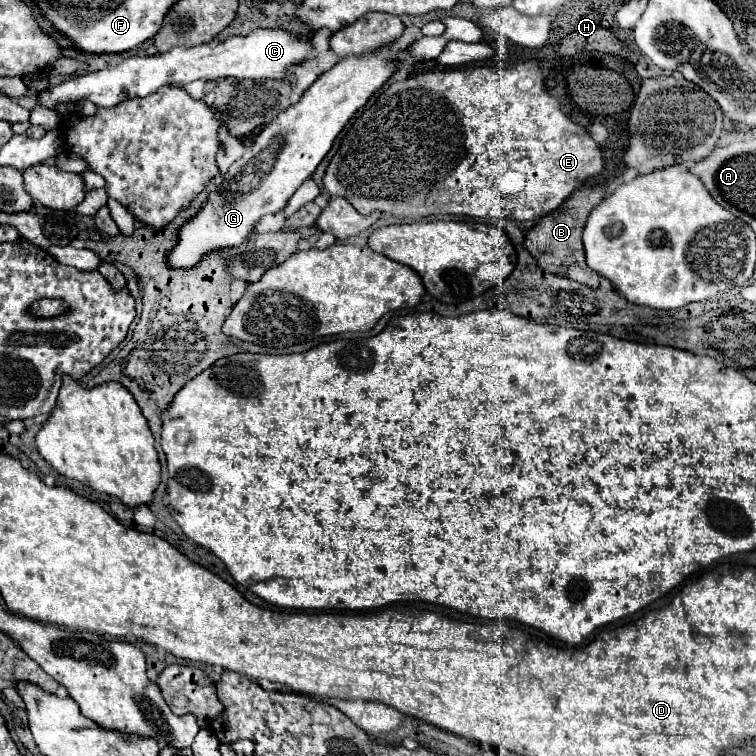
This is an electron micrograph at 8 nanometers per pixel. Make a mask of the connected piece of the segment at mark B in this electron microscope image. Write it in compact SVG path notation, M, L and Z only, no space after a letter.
M580 186L576 192L572 192L572 196L568 196L568 200L564 200L564 204L560 204L560 208L556 208L556 212L542 216L538 220L538 224L534 224L526 232L524 244L526 244L528 252L536 258L536 262L542 270L556 274L556 276L570 278L570 280L586 284L590 288L598 288L600 276L596 272L592 272L584 260L582 228L584 228L586 218L592 212L592 208L598 202L602 202L604 194L606 194L606 186Z

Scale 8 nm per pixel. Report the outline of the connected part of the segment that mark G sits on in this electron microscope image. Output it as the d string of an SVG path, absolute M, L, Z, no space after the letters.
M382 48L380 52L372 52L370 56L348 56L344 60L340 60L330 72L322 74L306 92L304 96L292 104L290 108L286 108L284 112L280 112L254 140L252 148L240 158L236 160L228 172L224 174L224 182L218 186L218 190L214 194L208 194L208 200L202 204L202 208L188 220L182 224L182 228L178 230L178 244L176 248L170 248L168 256L166 256L166 264L170 268L194 268L198 266L198 262L216 250L224 250L224 248L238 248L240 244L244 244L250 234L254 232L254 228L258 226L260 218L264 214L276 214L284 208L284 204L288 204L288 200L292 198L292 194L296 192L296 188L314 174L316 166L324 160L324 156L328 154L328 150L332 148L336 136L340 134L340 130L346 126L346 122L368 102L368 98L390 78L390 74L396 72L396 60L388 58L388 54L392 52L392 48Z

